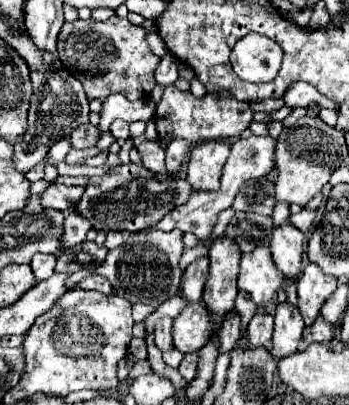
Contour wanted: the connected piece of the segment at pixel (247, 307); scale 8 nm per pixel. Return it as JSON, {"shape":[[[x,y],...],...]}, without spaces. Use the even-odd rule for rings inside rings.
{"shape":[[[239,292],[237,300],[235,300],[235,308],[237,308],[237,312],[239,312],[241,318],[243,318],[243,336],[245,336],[245,328],[247,328],[247,324],[249,324],[251,316],[255,316],[257,306],[255,306],[253,302],[249,302],[247,296],[243,296],[243,292]]]}

